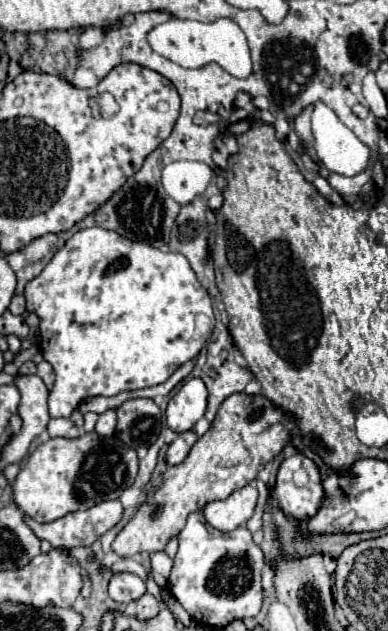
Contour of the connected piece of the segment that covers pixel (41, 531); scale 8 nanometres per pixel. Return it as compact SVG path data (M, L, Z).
M103 501L87 511L73 511L51 523L39 523L29 515L23 515L25 523L39 539L47 539L53 547L89 547L107 529L115 527L123 515L121 503Z

